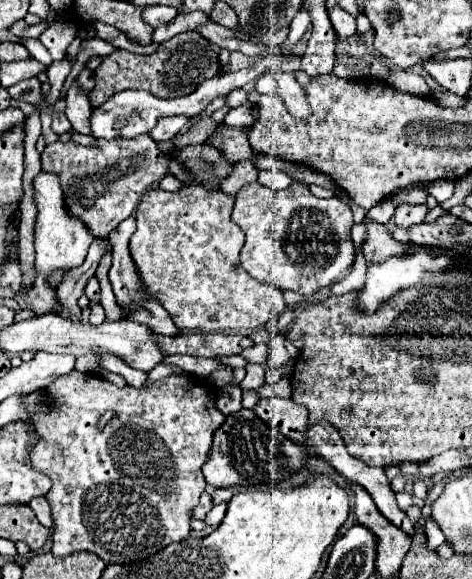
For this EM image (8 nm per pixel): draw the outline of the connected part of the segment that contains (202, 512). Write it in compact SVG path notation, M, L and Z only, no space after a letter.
M203 493L203 495L201 495L201 499L199 499L199 505L197 505L197 507L195 507L195 511L193 511L193 517L195 517L195 519L203 519L203 517L211 511L211 507L213 507L211 497L209 497L207 493Z

